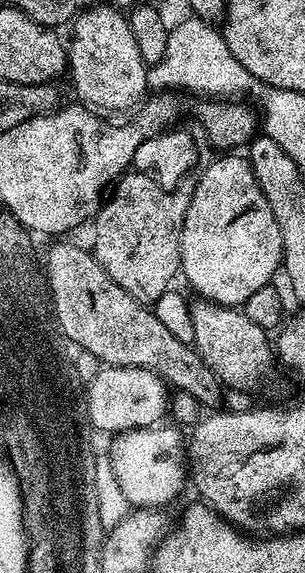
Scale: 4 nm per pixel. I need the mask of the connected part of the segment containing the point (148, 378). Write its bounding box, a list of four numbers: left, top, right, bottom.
[86,366,170,434]

